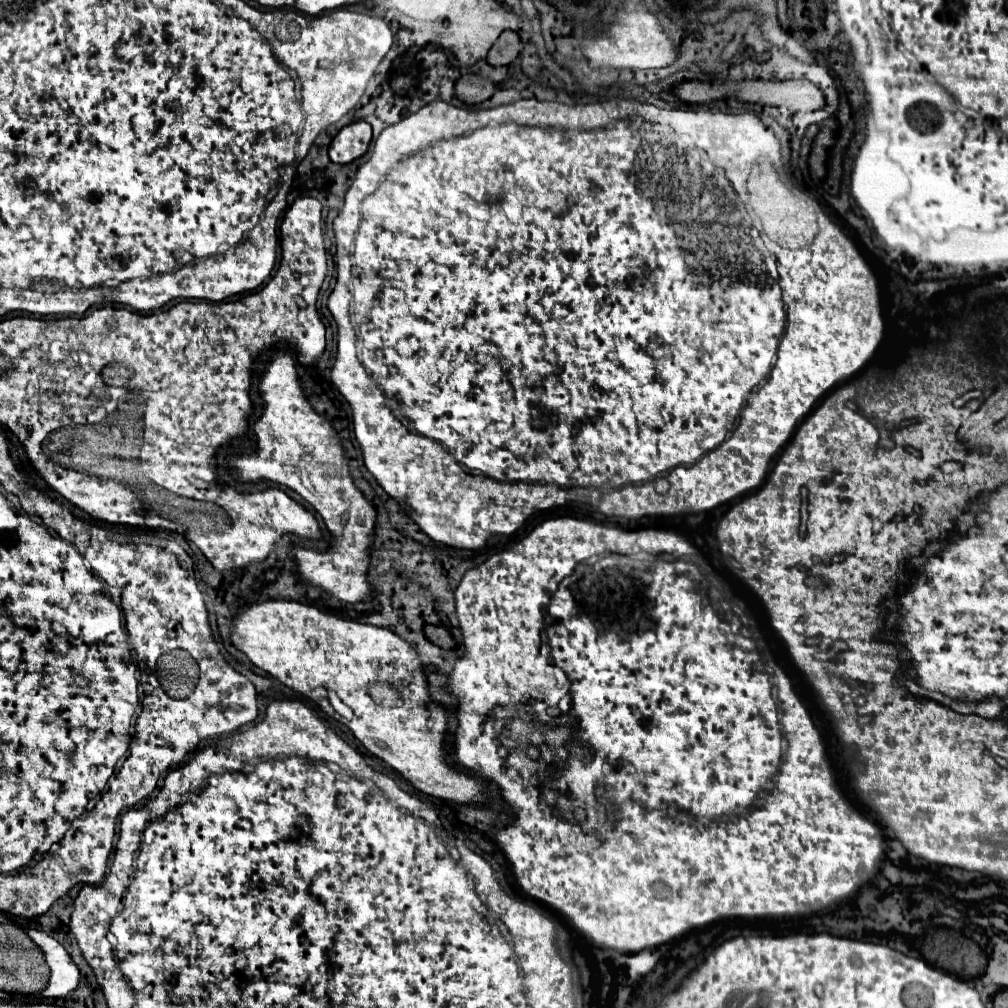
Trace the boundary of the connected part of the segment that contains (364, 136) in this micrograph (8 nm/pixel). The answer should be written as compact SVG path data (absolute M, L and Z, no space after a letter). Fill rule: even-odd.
M354 122L344 126L330 144L330 160L336 164L348 164L360 158L372 140L372 128L368 122Z

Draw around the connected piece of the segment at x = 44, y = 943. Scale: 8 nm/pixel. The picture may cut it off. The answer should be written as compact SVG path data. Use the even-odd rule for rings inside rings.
M26 930L26 932L44 950L46 962L50 966L50 984L38 996L62 998L72 990L76 990L80 984L80 970L72 962L66 948L42 930Z

